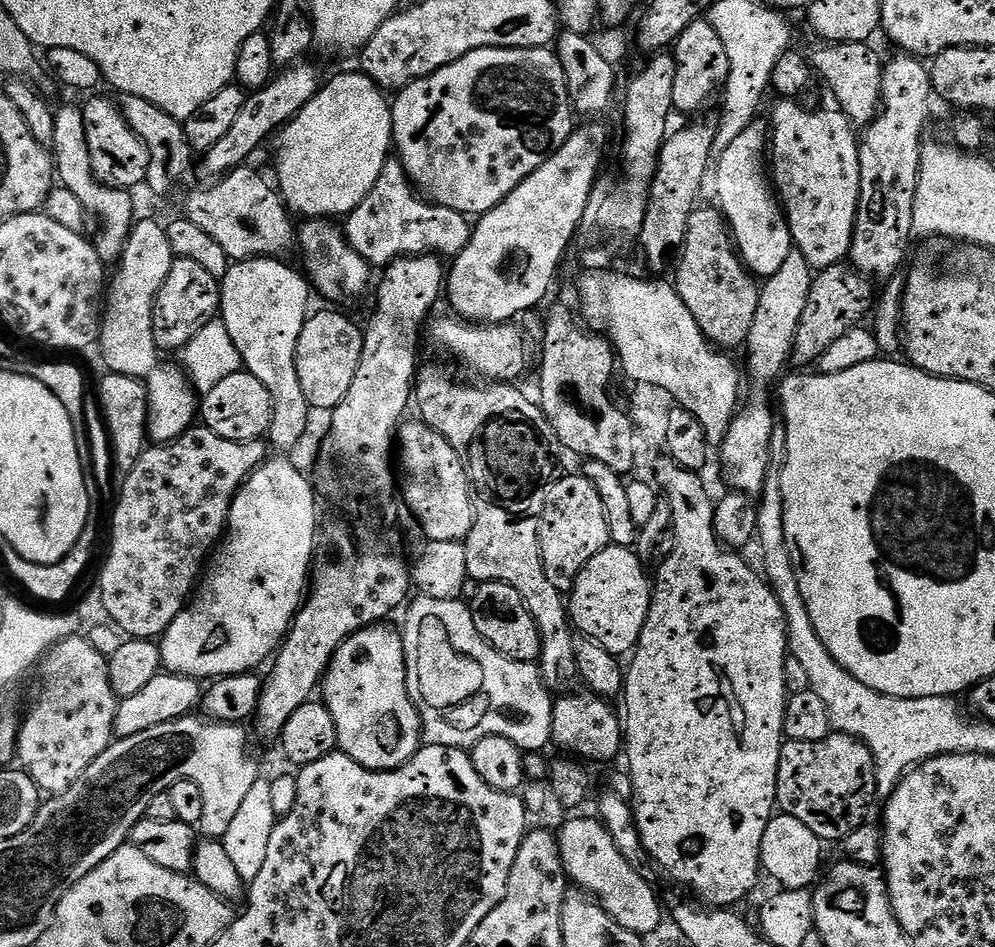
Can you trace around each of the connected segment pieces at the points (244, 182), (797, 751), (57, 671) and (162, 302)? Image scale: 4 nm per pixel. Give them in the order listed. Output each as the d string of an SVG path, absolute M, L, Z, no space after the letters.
M252 166L238 167L209 184L209 188L189 194L183 215L194 226L206 230L226 250L229 261L252 260L255 256L280 258L291 244L293 247L294 224L292 228L289 209L279 191L271 183L268 185Z
M833 731L822 742L794 742L785 739L778 762L778 782L776 783L776 802L779 811L786 816L798 818L805 826L810 826L822 842L836 840L843 842L854 830L869 823L872 807L878 801L876 787L876 763L872 752L861 740L844 732Z
M77 634L66 638L62 642L58 642L52 647L51 652L44 655L44 659L38 665L38 673L40 672L40 693L36 696L36 701L32 704L32 709L25 714L24 720L19 721L18 735L16 737L16 760L23 772L35 782L41 793L47 794L49 797L60 796L66 790L70 790L70 786L74 786L74 782L78 782L80 775L87 770L90 762L94 762L94 758L98 758L98 754L102 754L109 748L114 739L116 731L116 709L118 707L118 697L112 688L112 679L110 678L110 670L108 669L109 657L103 656L94 645L88 640L83 640L83 635Z
M176 258L170 266L170 274L158 290L153 303L154 342L160 350L175 353L186 346L202 326L217 319L220 311L220 281L214 278L198 262Z

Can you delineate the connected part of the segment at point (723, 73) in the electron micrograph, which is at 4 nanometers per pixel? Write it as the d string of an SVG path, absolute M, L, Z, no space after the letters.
M701 18L696 20L690 26L686 26L686 30L676 39L674 45L674 55L676 58L676 69L674 70L674 102L672 103L673 109L679 112L696 112L692 114L700 114L704 108L704 104L708 104L712 99L717 99L718 93L723 89L724 85L728 83L728 75L730 74L730 58L726 58L726 46L722 46L722 38L718 38L718 34L714 30L714 26L707 19Z

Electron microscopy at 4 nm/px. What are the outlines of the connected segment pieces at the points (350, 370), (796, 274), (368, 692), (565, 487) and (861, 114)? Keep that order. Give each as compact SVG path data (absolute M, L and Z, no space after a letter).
M315 312L305 319L302 334L298 334L298 382L302 382L309 409L331 410L338 406L338 402L342 402L342 398L346 398L346 393L354 383L354 374L362 358L364 334L361 325L356 325L350 317L340 312Z
M792 251L782 262L782 267L772 276L763 281L758 298L758 310L754 314L754 326L750 326L748 343L748 372L746 368L746 380L752 383L752 389L747 389L746 399L742 407L732 417L728 432L724 435L724 443L719 445L720 464L724 467L724 480L728 483L727 487L733 492L745 492L746 495L753 498L759 497L764 490L764 483L768 477L768 469L773 467L772 463L772 435L778 427L778 420L772 417L772 408L768 405L768 391L773 391L774 385L785 375L792 359L794 342L798 334L798 322L802 322L802 313L806 311L806 298L810 298L810 286L814 279L814 270L802 258L802 254Z
M384 622L374 624L344 640L329 662L322 681L322 703L334 717L334 726L338 726L339 751L375 772L391 772L402 767L422 746L419 710L407 690L403 638L397 629L395 632L388 626Z
M583 474L561 475L560 479L549 488L546 494L546 506L540 519L538 542L542 550L546 578L550 578L550 583L565 594L571 593L574 582L586 566L586 562L590 562L594 554L608 547L610 543L608 523L602 498Z
M871 43L863 44L830 44L819 45L810 52L810 63L817 77L824 76L832 96L836 99L835 107L843 112L853 125L867 126L872 123L880 110L882 98L882 74L885 61L871 47Z

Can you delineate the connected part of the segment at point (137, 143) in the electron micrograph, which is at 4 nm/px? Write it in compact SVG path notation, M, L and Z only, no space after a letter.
M96 94L89 104L83 105L86 122L86 142L90 142L90 162L94 162L94 174L103 182L115 188L136 190L140 183L147 181L152 167L152 156L146 150L142 138L130 130L121 105Z

